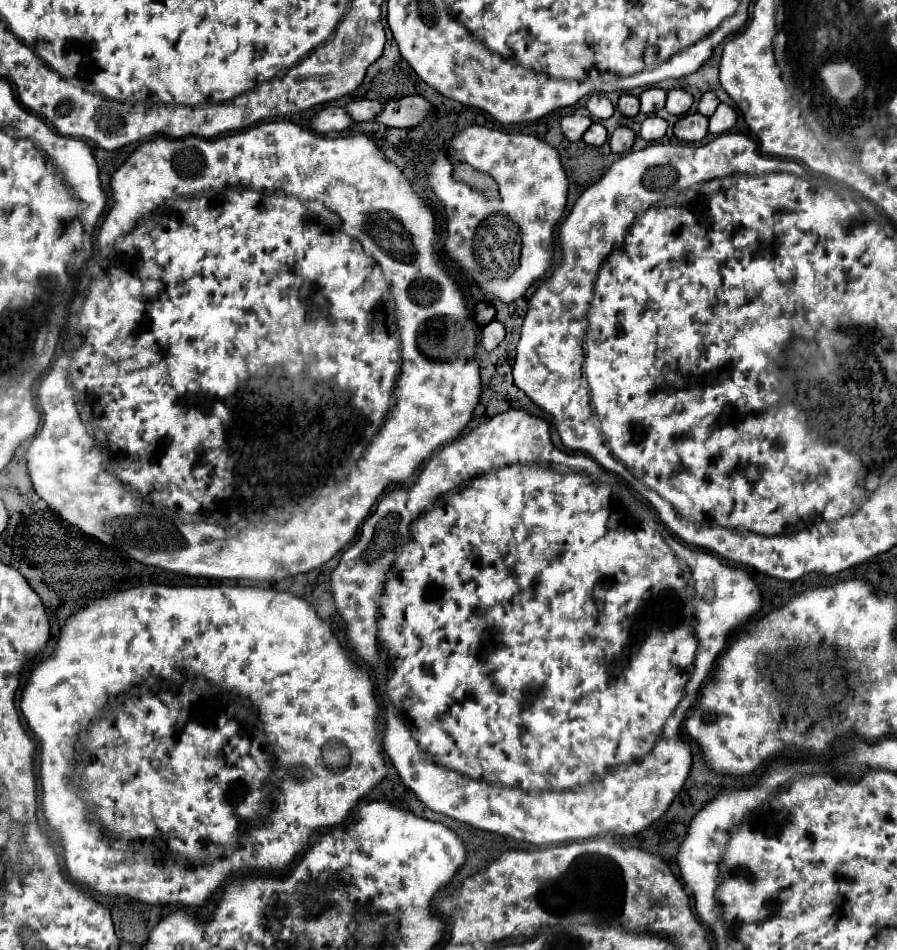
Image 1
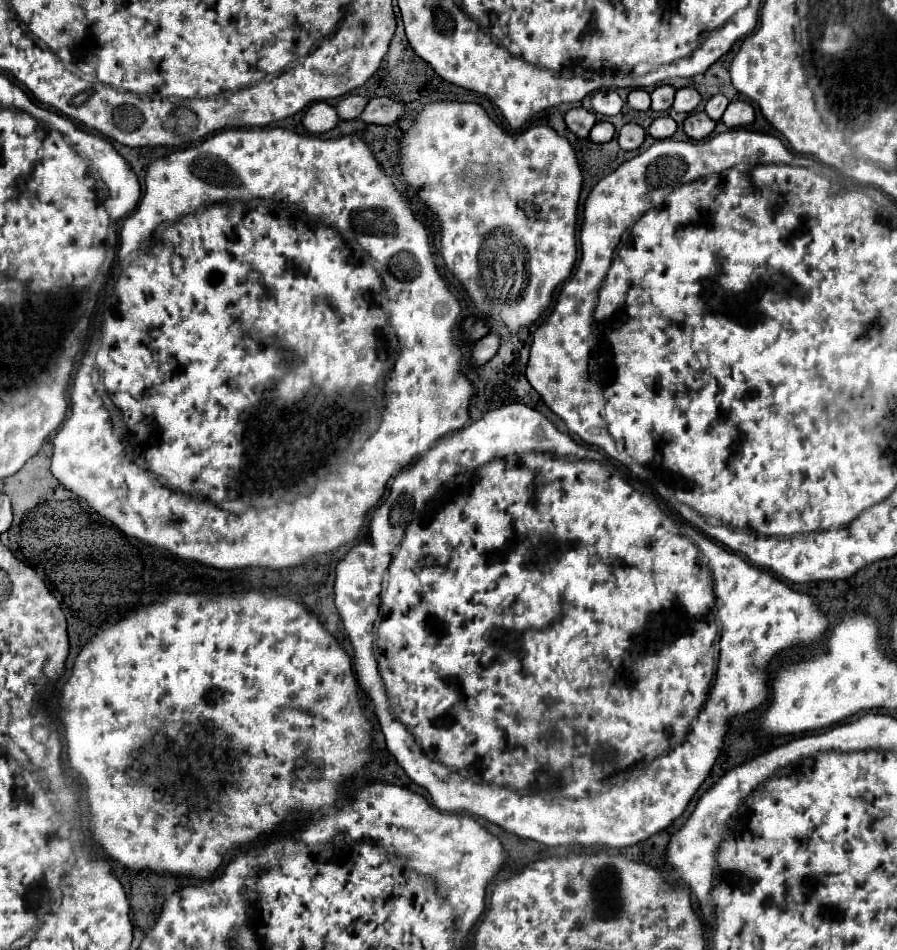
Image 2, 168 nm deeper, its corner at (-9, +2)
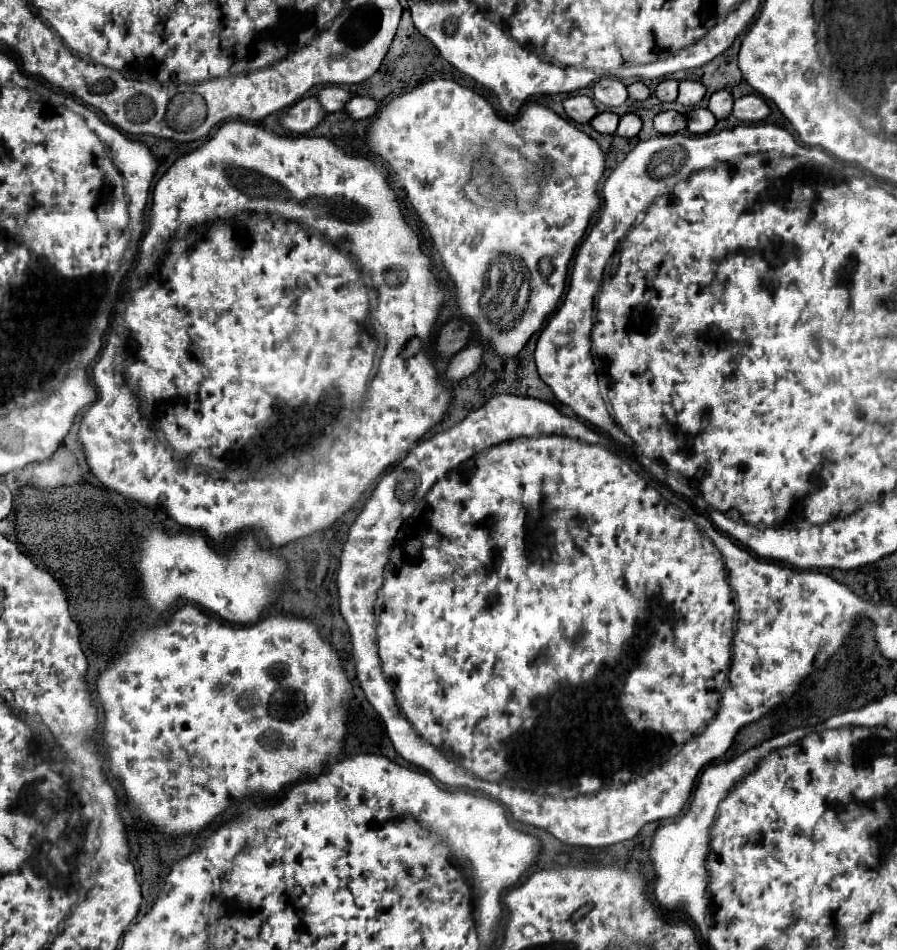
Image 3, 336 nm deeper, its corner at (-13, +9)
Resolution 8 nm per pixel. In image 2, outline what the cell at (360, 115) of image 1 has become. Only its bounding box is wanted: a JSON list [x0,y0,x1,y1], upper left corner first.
[337,96,369,120]

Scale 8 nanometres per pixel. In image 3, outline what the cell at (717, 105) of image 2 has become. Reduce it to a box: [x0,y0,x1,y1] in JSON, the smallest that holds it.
[709,91,733,119]

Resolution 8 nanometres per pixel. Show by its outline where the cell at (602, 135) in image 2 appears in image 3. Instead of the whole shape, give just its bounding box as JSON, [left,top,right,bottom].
[591,111,619,133]

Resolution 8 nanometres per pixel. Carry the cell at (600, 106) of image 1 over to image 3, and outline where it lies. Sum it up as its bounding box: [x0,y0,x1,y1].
[593,77,627,107]

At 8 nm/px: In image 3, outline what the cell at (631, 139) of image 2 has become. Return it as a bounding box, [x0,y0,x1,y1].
[617,113,641,137]

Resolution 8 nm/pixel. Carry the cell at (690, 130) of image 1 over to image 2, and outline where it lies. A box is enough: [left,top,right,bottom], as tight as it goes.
[685,112,715,140]

